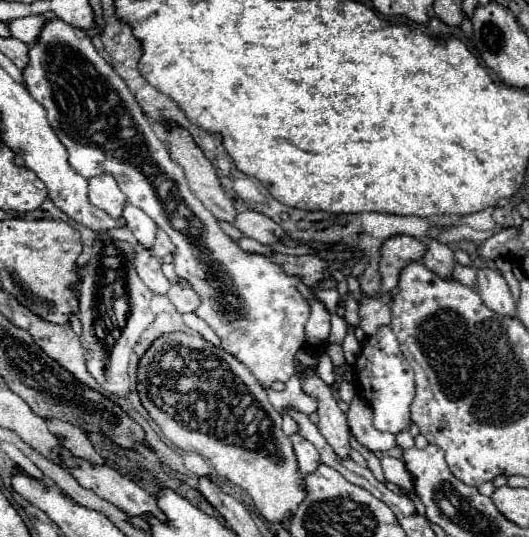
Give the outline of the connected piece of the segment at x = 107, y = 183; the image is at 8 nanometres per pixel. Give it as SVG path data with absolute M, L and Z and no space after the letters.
M100 174L88 180L90 184L90 202L110 214L112 218L122 216L122 208L126 204L126 194L120 192L116 180L110 174Z

